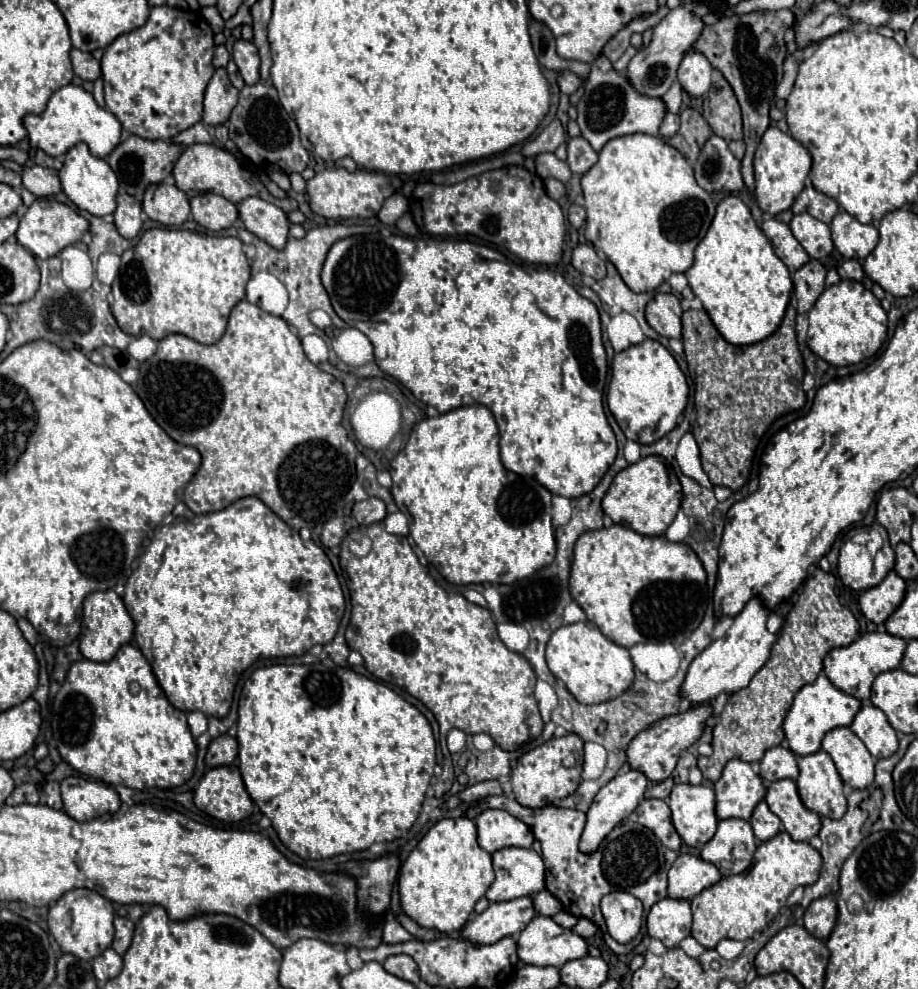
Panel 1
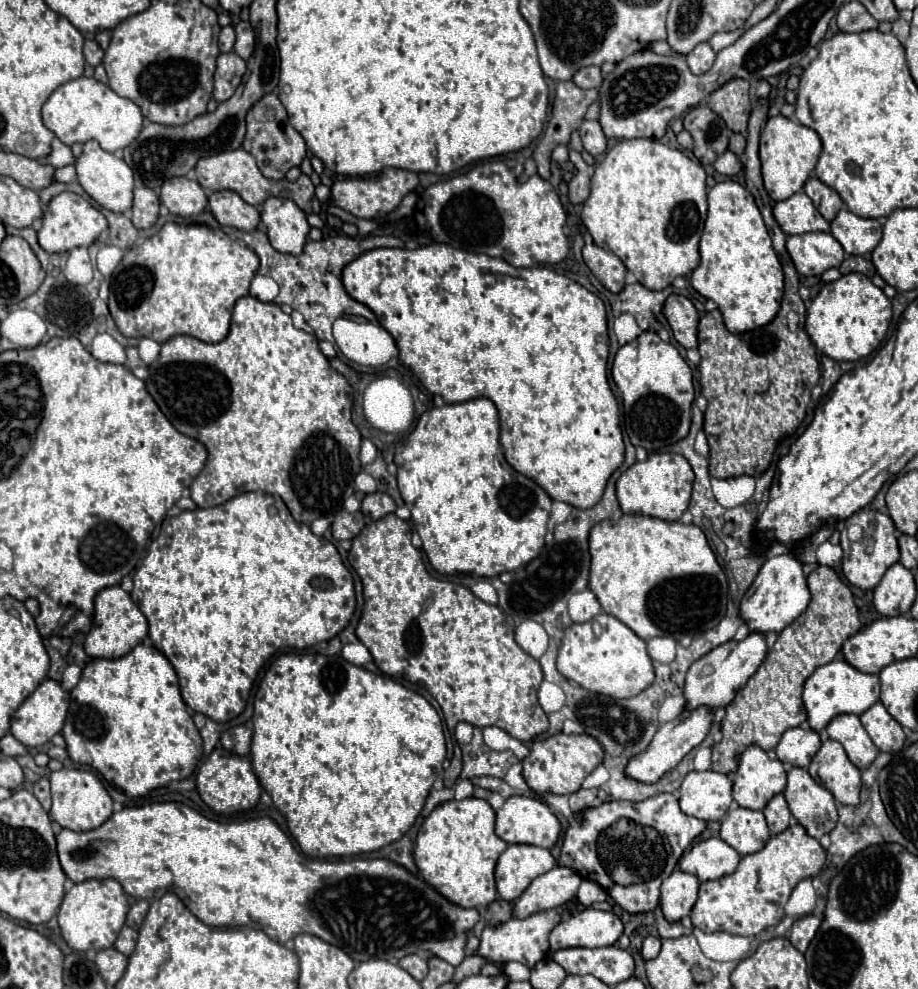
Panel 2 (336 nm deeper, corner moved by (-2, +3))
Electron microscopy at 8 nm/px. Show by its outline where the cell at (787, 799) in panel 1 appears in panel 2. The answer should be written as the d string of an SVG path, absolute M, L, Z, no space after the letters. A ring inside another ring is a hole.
M793 768L787 774L783 792L791 814L807 830L809 836L821 838L837 824L837 804L833 794L817 784L805 768Z

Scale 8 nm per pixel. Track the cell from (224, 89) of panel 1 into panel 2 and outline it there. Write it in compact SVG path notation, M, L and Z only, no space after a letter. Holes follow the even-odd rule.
M227 52L217 58L217 70L213 82L213 98L217 102L223 102L233 96L245 74L245 68L247 64L235 52Z

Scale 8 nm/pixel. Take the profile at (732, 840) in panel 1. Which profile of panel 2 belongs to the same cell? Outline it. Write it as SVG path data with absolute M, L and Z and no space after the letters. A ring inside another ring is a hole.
M733 808L721 822L721 838L733 846L741 856L759 852L769 840L767 822L761 810Z

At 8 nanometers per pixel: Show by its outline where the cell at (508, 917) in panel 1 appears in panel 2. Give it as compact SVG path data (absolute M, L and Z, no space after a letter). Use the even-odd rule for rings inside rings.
M555 866L543 876L537 876L529 888L513 904L515 918L527 918L557 906L567 904L579 888L579 874L571 868Z

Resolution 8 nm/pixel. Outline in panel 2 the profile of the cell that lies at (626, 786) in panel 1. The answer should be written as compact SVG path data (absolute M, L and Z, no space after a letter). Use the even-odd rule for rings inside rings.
M697 708L693 712L681 712L675 720L663 724L657 730L657 734L653 736L653 740L645 752L641 752L629 760L629 764L625 766L625 776L635 780L635 782L641 782L641 784L657 782L665 772L673 770L695 746L699 746L705 740L707 732L711 728L711 722L713 722L713 712L709 708Z

